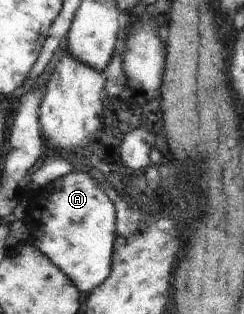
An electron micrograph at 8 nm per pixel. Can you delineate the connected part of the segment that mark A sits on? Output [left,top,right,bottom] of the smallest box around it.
[22,169,116,293]

